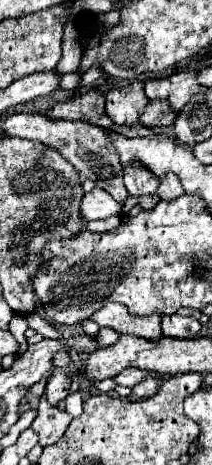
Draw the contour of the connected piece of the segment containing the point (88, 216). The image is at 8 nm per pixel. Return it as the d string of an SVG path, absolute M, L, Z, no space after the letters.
M93 188L83 196L81 202L83 208L83 220L99 220L99 218L109 218L115 214L121 214L123 204L117 202L107 190L103 188Z

